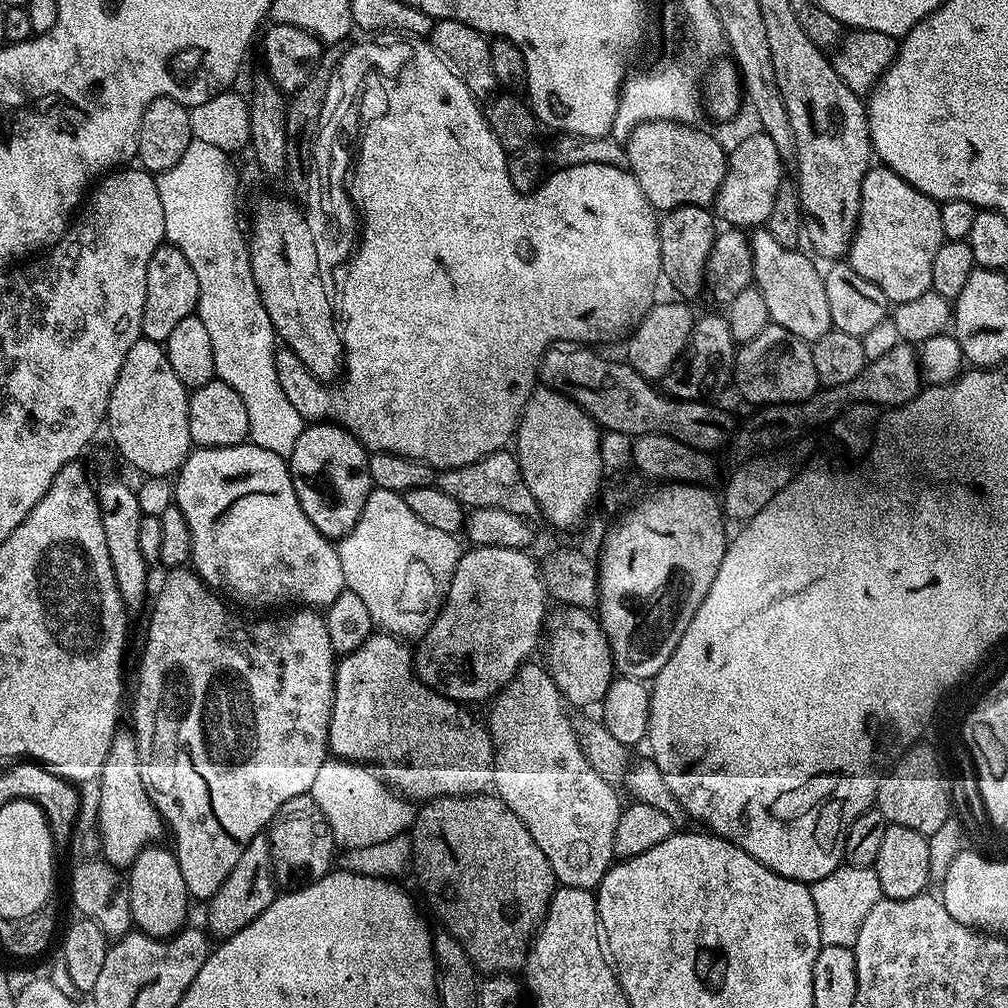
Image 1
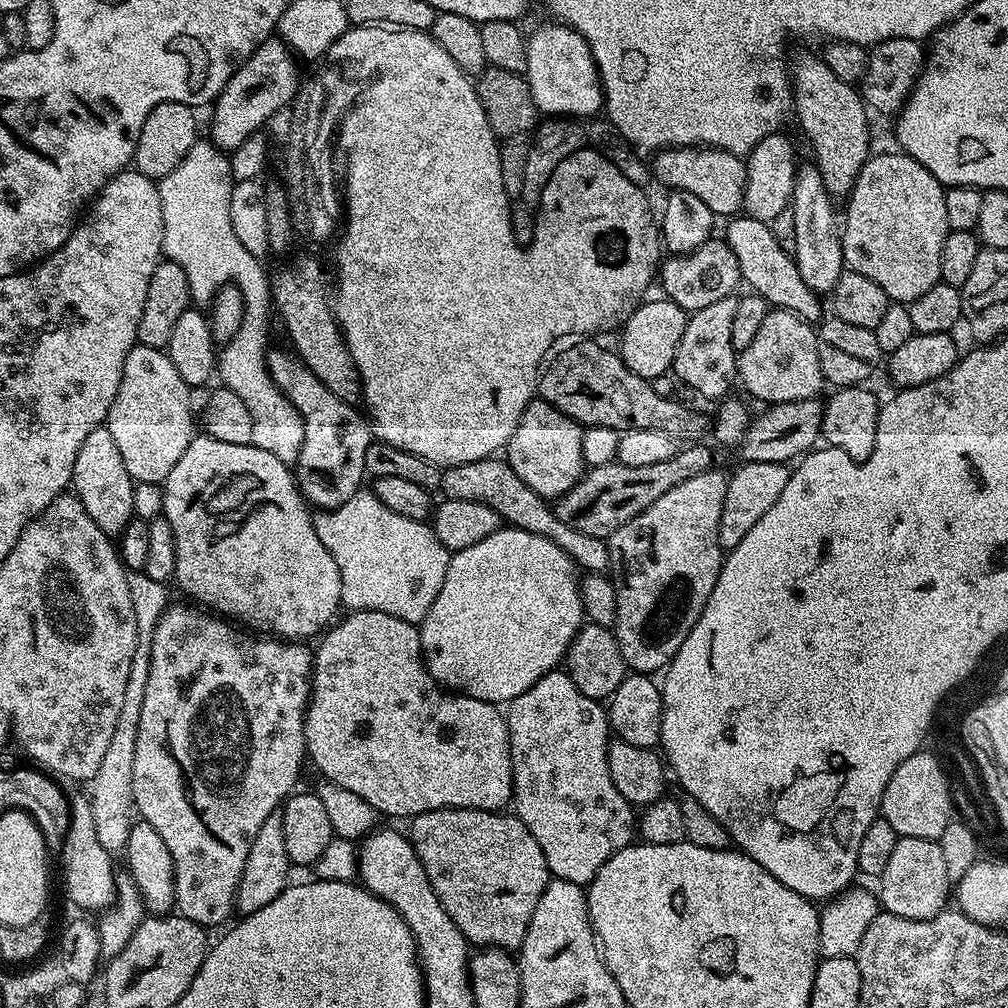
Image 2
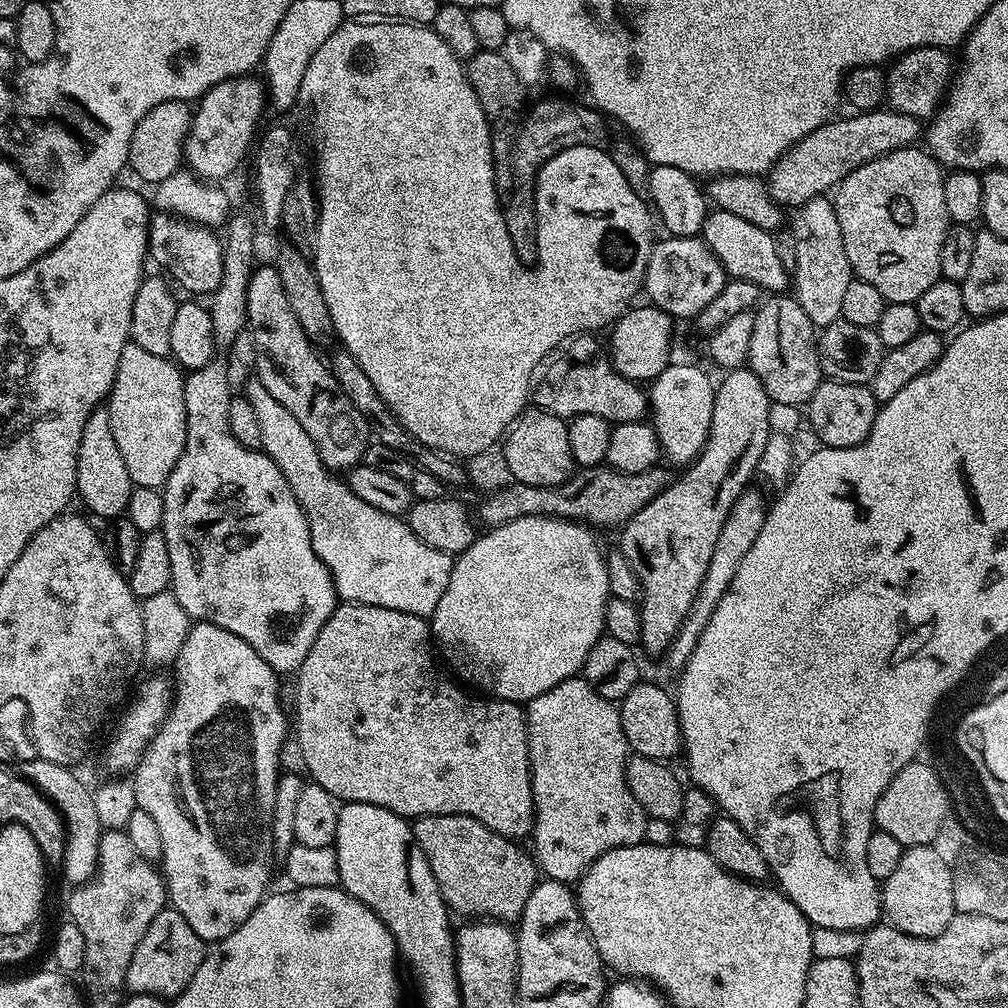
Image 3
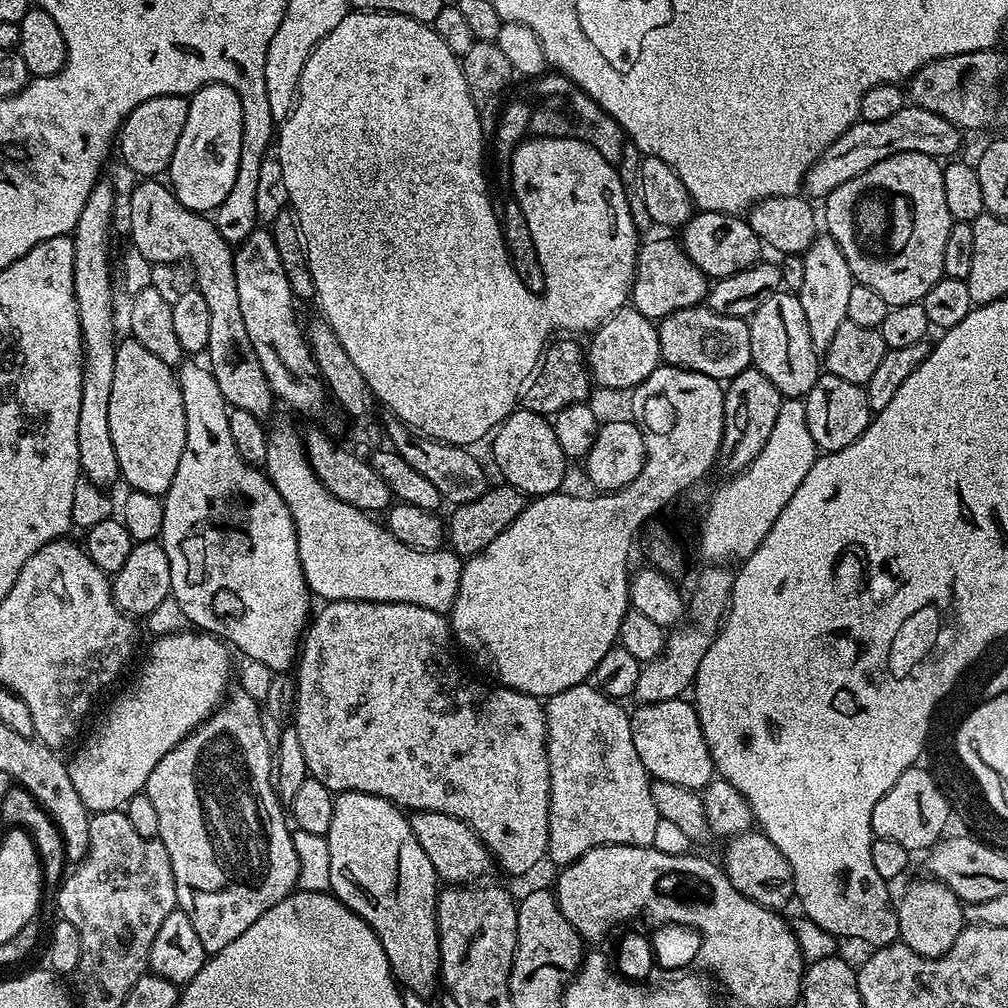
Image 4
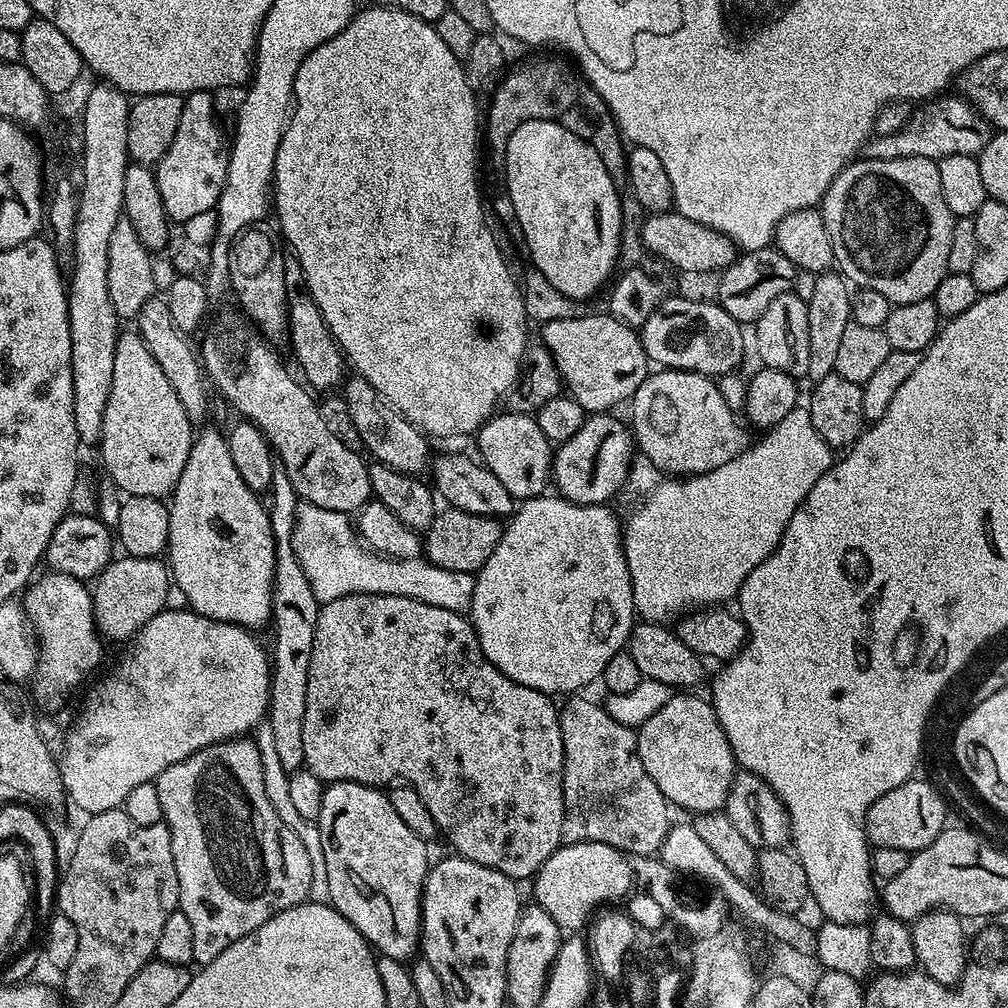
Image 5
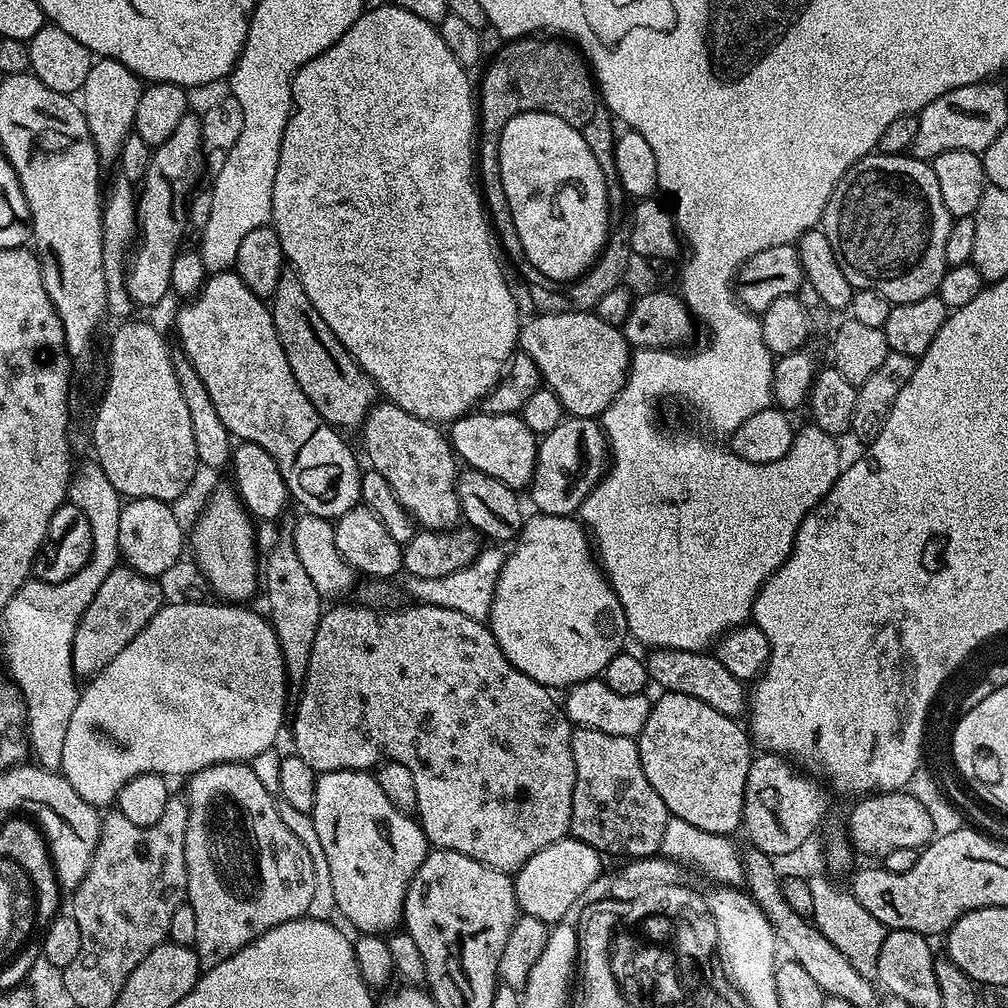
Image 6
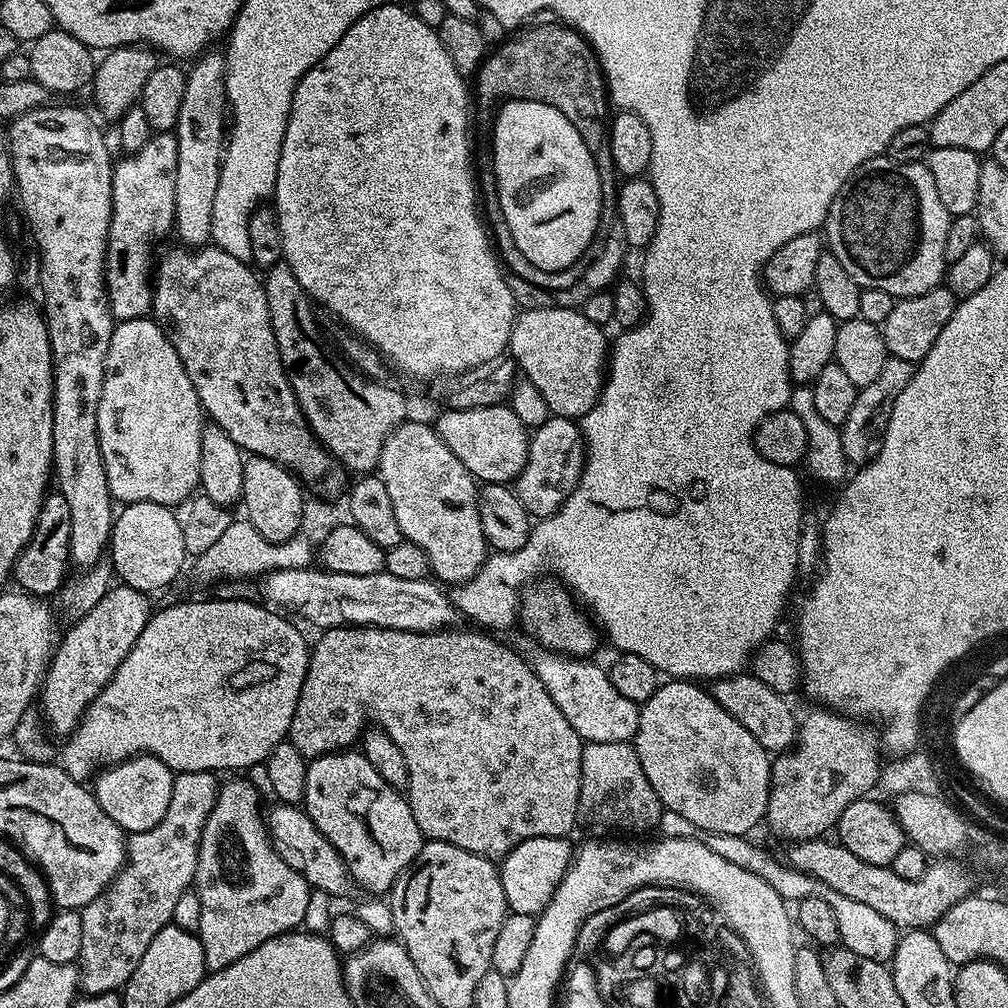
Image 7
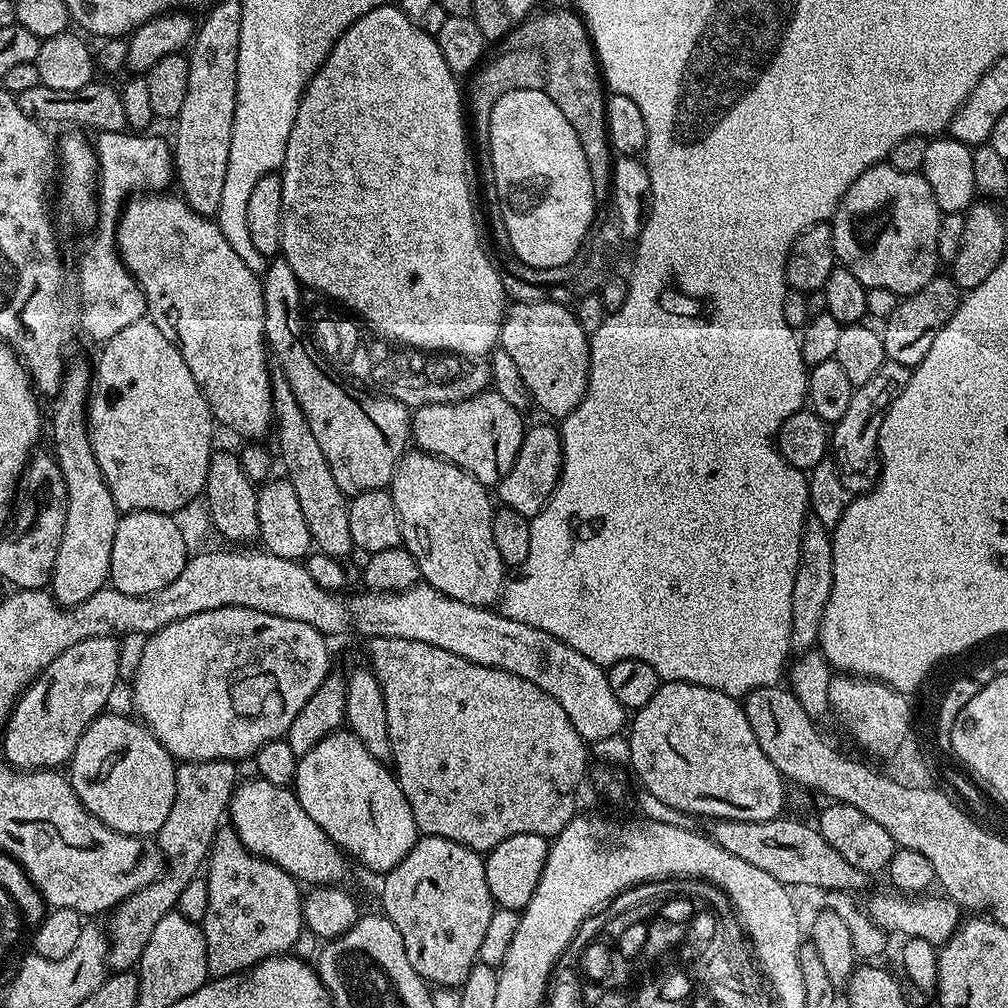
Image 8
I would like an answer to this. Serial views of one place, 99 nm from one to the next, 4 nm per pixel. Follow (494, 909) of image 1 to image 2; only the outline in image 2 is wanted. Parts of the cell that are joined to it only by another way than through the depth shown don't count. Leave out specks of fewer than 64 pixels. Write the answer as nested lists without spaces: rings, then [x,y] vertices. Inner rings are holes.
[[[443,808],[411,817],[410,839],[438,902],[454,918],[469,945],[519,949],[526,938],[538,898],[550,873],[542,846],[526,830],[520,817],[507,811]]]

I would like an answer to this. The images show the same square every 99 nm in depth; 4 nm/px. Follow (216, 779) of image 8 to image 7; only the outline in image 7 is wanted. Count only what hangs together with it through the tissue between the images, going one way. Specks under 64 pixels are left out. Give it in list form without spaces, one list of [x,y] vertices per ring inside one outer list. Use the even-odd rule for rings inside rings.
[[[215,772],[175,773],[172,778],[170,806],[166,806],[166,814],[162,814],[162,822],[158,822],[158,826],[150,826],[150,830],[133,832],[127,837],[123,868],[108,883],[104,892],[98,894],[98,898],[94,898],[94,902],[79,909],[82,918],[82,950],[78,967],[80,992],[83,995],[98,996],[123,989],[130,974],[134,974],[134,970],[138,967],[138,962],[142,962],[142,954],[146,954],[146,946],[150,946],[154,934],[158,934],[158,930],[172,923],[174,906],[178,898],[182,898],[182,894],[186,894],[193,887],[202,830],[206,826],[206,818],[210,810],[214,810],[220,785],[221,781]]]

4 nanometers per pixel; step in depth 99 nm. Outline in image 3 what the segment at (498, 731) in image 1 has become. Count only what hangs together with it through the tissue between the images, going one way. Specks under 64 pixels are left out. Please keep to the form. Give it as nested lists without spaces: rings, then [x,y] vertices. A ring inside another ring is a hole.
[[[574,675],[568,680],[558,682],[558,686],[546,690],[546,694],[538,694],[538,698],[527,701],[526,715],[528,717],[528,753],[530,754],[530,774],[532,775],[532,801],[534,802],[534,810],[532,811],[534,819],[530,833],[531,839],[536,839],[534,859],[539,871],[547,879],[571,885],[573,882],[579,881],[584,871],[598,858],[602,858],[602,854],[615,848],[629,848],[641,843],[645,839],[644,831],[647,830],[648,824],[650,825],[650,818],[642,810],[642,806],[638,806],[638,798],[634,798],[634,794],[630,794],[630,786],[626,782],[626,766],[628,765],[630,749],[626,742],[626,734],[622,734],[620,709],[613,701],[602,698],[602,694],[598,694],[587,680],[579,675]]]

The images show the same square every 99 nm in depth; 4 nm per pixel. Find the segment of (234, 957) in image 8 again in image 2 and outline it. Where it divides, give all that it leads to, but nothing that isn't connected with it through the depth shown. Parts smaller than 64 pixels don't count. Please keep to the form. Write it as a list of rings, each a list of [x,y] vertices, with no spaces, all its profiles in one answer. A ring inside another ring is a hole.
[[[175,604],[167,607],[161,614],[153,634],[149,682],[146,684],[145,702],[142,703],[142,714],[138,723],[137,744],[134,746],[133,802],[139,819],[143,823],[154,826],[154,830],[158,830],[158,835],[162,837],[162,842],[166,842],[166,850],[170,850],[176,879],[175,911],[188,920],[194,921],[195,924],[199,924],[201,928],[213,930],[212,928],[218,927],[219,924],[227,925],[233,919],[238,882],[242,878],[246,858],[250,854],[250,846],[254,846],[254,838],[258,838],[258,830],[262,830],[262,822],[266,822],[266,818],[270,818],[270,814],[277,811],[293,794],[297,787],[296,779],[300,776],[300,767],[306,764],[304,715],[308,712],[308,698],[312,694],[314,652],[307,643],[289,642],[279,638],[261,638],[199,607],[187,608],[184,604]]]

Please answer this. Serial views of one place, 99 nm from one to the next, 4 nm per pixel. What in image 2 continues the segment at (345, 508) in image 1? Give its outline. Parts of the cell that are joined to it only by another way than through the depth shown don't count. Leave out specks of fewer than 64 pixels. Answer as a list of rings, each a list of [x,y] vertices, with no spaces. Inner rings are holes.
[[[273,347],[268,353],[268,369],[304,419],[302,450],[294,465],[294,479],[309,505],[343,509],[350,497],[361,491],[360,483],[366,480],[366,450],[374,442],[369,421],[361,413],[360,417],[353,405],[330,394],[299,356],[288,352]]]

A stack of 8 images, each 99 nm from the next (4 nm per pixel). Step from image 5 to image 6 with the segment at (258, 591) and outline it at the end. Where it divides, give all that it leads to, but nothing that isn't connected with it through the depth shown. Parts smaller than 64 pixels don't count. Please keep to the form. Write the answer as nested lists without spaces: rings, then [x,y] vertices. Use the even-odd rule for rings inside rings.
[[[235,491],[216,492],[204,504],[196,525],[190,528],[190,552],[204,580],[224,602],[248,602],[258,592],[258,547],[253,517]]]

